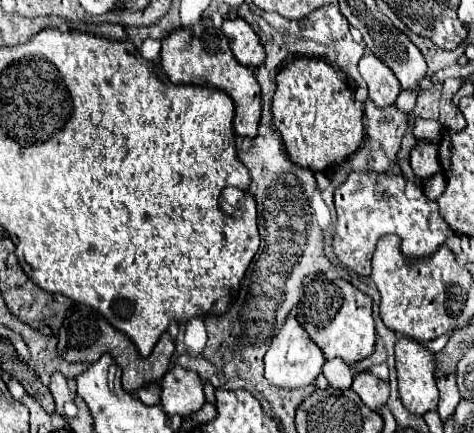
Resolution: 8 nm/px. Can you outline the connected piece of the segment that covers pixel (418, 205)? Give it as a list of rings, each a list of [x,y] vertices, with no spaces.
[[[352,171],[346,181],[334,191],[334,203],[336,203],[336,227],[334,227],[334,235],[332,235],[332,251],[334,255],[340,259],[340,263],[352,271],[356,271],[358,275],[370,275],[370,259],[376,247],[376,241],[380,235],[386,233],[394,233],[400,237],[400,249],[406,257],[426,257],[438,251],[438,247],[444,245],[444,241],[454,233],[450,229],[450,225],[446,225],[446,221],[440,217],[438,211],[438,203],[430,201],[424,195],[422,185],[416,185],[412,181],[408,181],[406,177],[396,179],[402,175],[386,175],[386,173],[376,173],[376,171]]]

